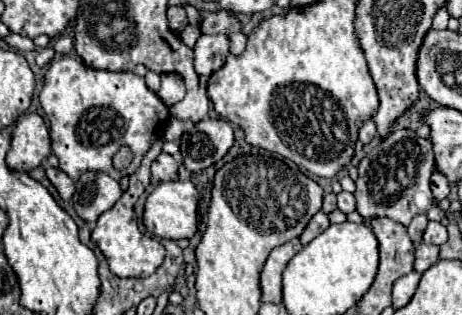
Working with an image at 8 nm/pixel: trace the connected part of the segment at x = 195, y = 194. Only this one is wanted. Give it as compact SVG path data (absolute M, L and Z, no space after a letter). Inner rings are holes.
M169 180L161 182L147 198L145 202L145 216L143 224L147 230L159 238L169 240L181 240L181 238L193 238L197 232L197 204L199 204L199 190L191 180Z

